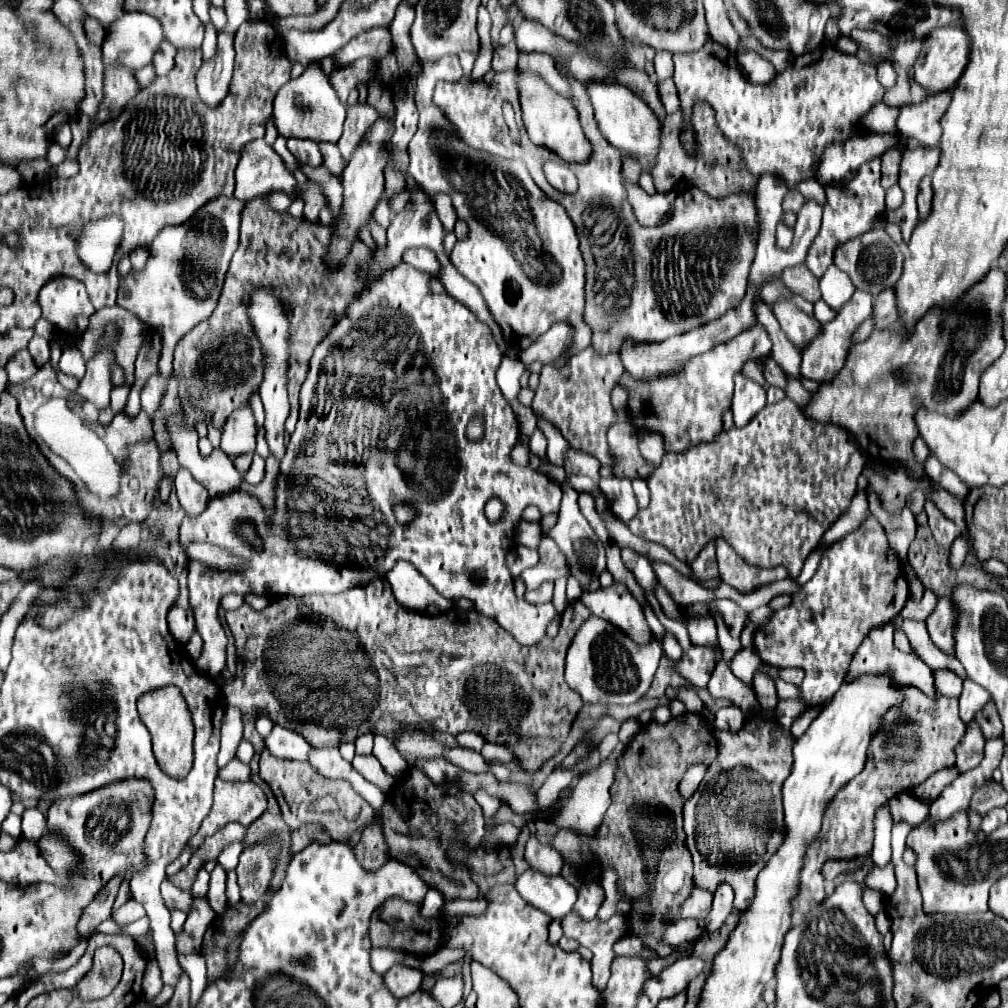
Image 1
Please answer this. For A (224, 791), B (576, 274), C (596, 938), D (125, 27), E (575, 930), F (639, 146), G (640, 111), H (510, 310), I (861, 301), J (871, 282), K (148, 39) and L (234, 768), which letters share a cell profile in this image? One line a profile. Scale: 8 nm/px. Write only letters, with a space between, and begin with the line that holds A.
A
B H
C E
D K
F G
I
J
L

